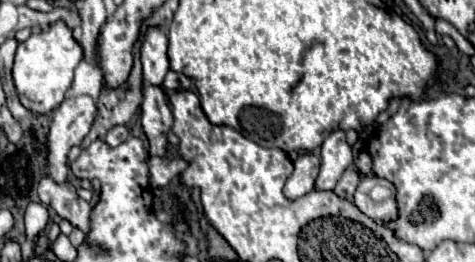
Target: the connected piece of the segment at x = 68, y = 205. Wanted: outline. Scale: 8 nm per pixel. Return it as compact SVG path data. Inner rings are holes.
M44 176L38 186L38 196L42 204L52 206L62 218L70 220L72 226L78 226L82 232L88 232L92 206L76 194L76 188L70 182L56 184L48 176Z

